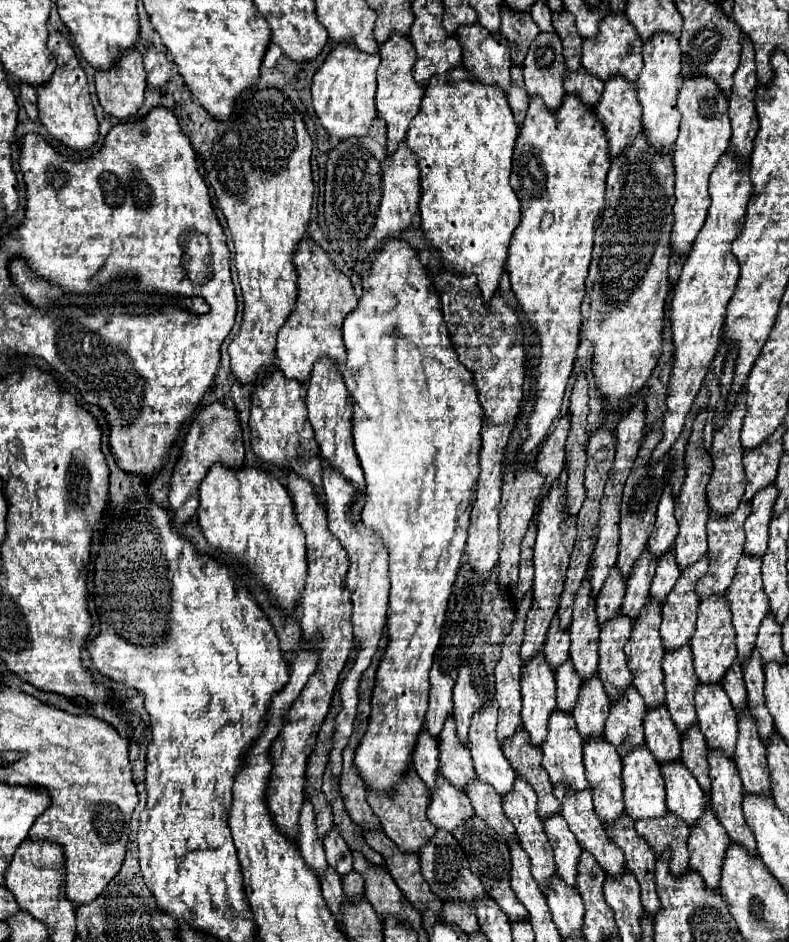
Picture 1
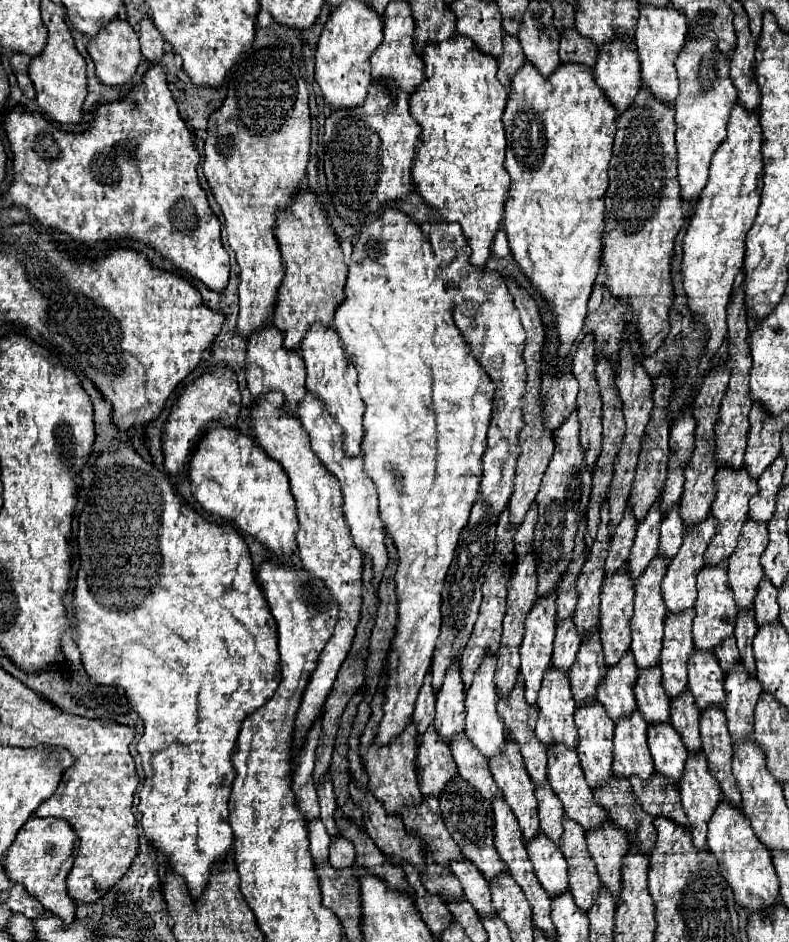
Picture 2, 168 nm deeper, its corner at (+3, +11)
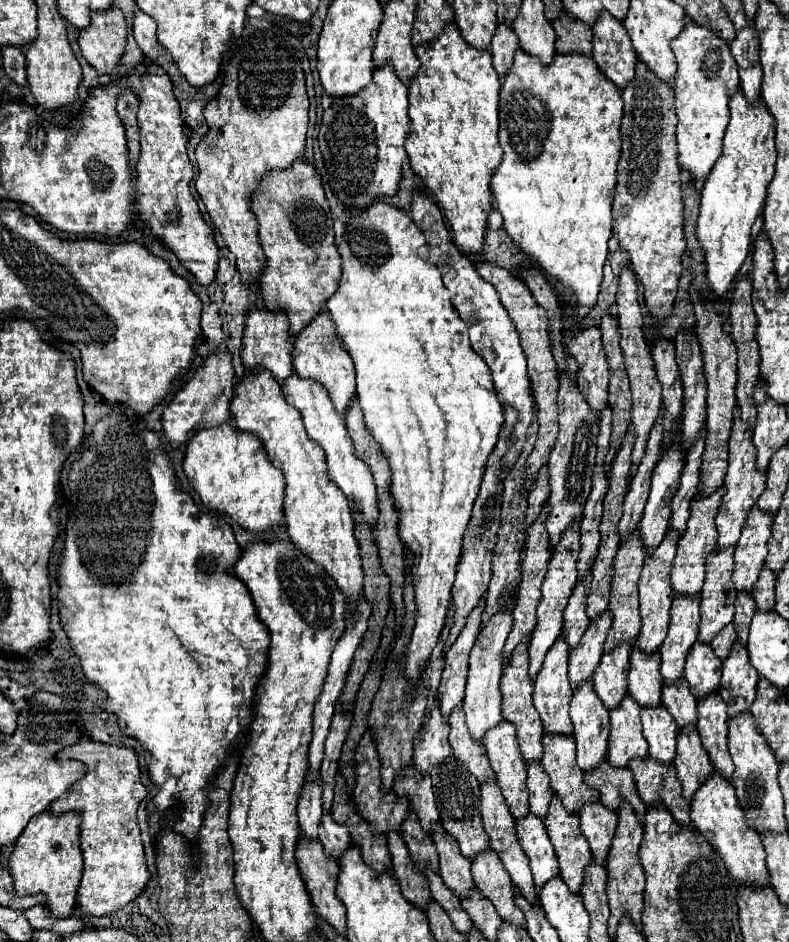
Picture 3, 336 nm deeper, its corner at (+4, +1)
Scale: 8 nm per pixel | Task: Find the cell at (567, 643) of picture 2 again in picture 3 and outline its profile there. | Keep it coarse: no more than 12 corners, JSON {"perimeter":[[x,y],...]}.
{"perimeter":[[587,575],[579,581],[563,613],[563,639],[575,649],[589,617],[585,601],[589,593]]}

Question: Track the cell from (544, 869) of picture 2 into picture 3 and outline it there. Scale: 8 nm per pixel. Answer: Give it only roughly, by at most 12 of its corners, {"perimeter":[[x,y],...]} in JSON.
{"perimeter":[[541,819],[517,823],[537,889],[559,877],[559,863]]}

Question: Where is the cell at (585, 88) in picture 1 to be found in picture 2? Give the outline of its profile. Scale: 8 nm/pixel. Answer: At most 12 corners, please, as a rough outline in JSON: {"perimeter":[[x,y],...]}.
{"perimeter":[[574,27],[562,31],[562,63],[594,67],[598,47]]}

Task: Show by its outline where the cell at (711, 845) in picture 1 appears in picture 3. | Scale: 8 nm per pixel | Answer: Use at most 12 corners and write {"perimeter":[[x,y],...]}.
{"perimeter":[[679,731],[677,779],[691,803],[713,775],[707,751],[693,731]]}

